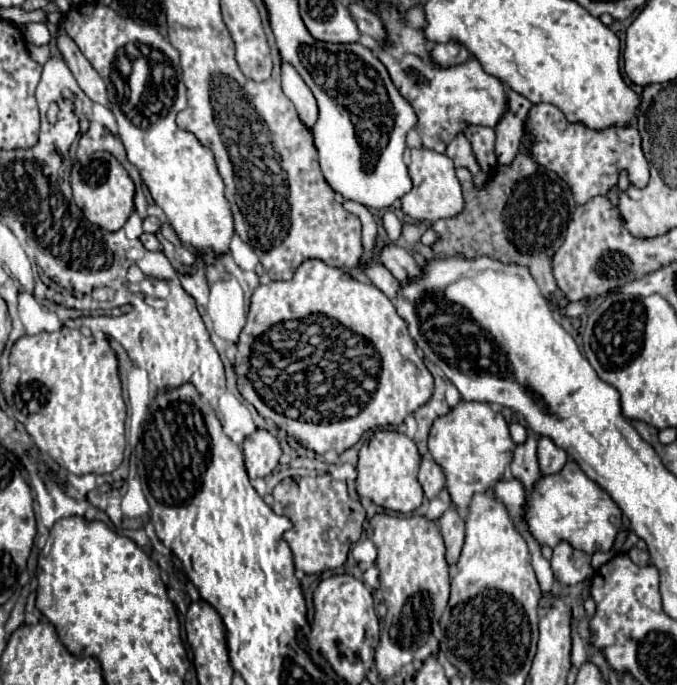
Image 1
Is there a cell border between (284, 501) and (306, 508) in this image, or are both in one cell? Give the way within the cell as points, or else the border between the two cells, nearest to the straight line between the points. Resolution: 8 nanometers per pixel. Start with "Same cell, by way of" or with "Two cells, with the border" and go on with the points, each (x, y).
Same cell, by way of (297, 499)

